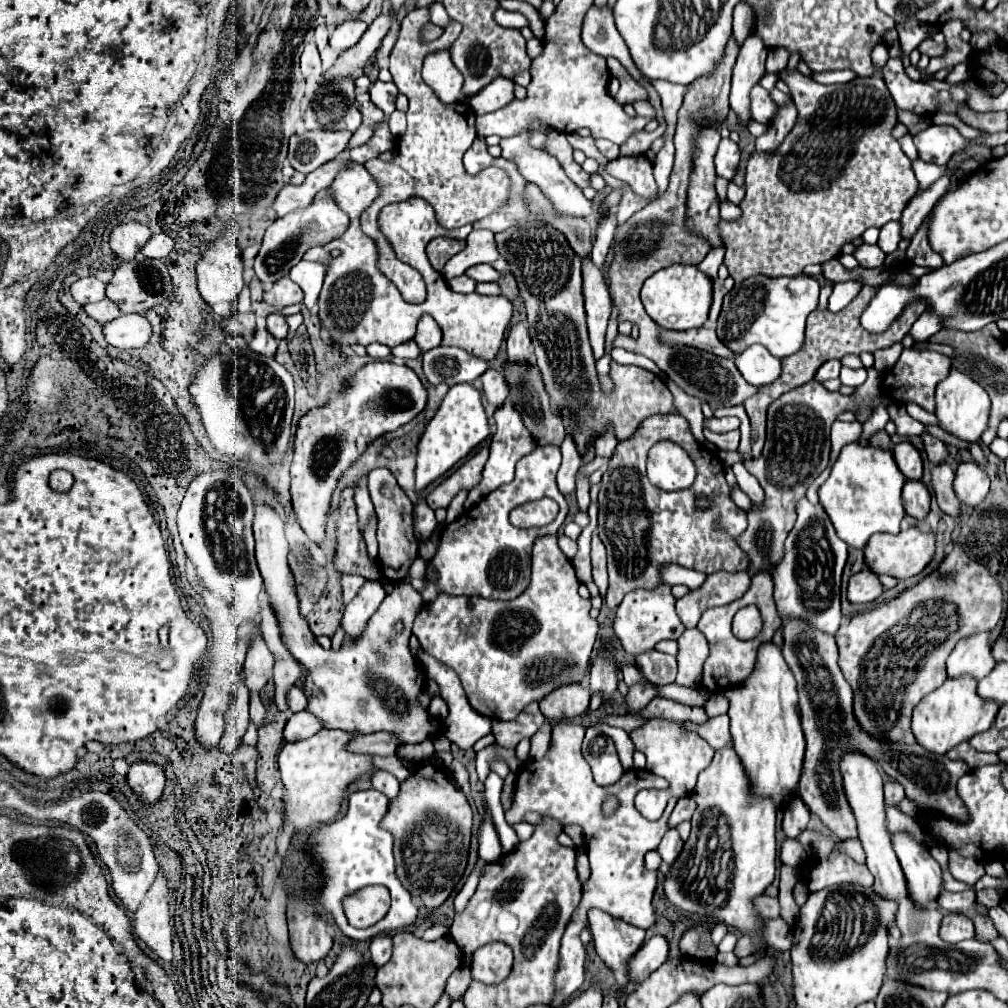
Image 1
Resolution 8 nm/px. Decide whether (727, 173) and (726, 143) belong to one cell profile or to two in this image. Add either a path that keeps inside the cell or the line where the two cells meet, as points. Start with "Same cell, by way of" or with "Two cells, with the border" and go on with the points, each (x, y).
Same cell, by way of (725, 173)

